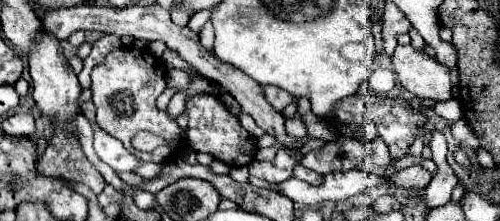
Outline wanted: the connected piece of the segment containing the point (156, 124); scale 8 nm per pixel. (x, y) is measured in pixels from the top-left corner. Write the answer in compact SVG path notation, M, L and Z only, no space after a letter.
M117 48L109 52L105 62L95 66L91 72L91 92L93 92L93 104L97 106L97 124L107 134L121 140L123 146L143 162L163 164L175 156L175 152L169 146L157 146L153 152L137 152L131 146L131 138L141 130L153 132L163 140L179 138L181 130L177 122L169 118L167 112L159 112L155 106L155 100L163 90L165 90L165 68L161 60L157 60L145 48L135 48L135 50Z

